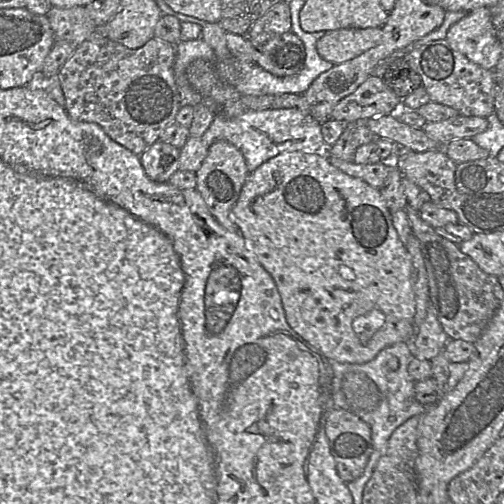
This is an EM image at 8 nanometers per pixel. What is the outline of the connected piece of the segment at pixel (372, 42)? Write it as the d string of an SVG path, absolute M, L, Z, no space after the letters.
M381 27L332 30L325 32L316 48L323 59L338 65L376 46L381 37Z

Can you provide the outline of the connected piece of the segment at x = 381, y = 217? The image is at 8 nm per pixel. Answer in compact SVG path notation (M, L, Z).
M321 151L284 152L251 172L231 211L247 248L272 276L287 323L329 361L364 364L384 348L415 338L412 256L401 242L380 190L334 167Z

